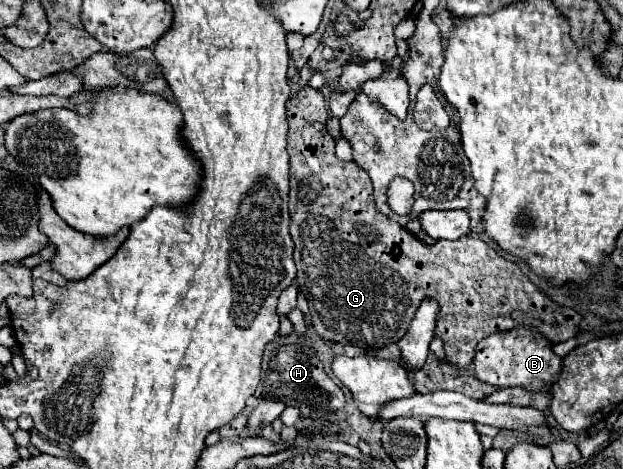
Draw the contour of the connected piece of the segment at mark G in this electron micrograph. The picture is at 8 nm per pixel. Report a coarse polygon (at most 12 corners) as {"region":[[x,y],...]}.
{"region":[[288,99],[290,235],[316,333],[374,351],[440,305],[446,361],[582,315],[482,239],[422,243]]}

